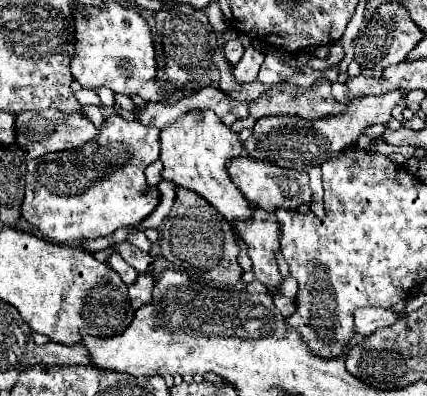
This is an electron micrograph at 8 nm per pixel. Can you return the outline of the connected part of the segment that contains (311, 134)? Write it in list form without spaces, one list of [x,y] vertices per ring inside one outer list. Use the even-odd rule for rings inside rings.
[[[391,89],[383,95],[363,97],[359,101],[349,103],[349,111],[333,117],[323,117],[317,121],[307,121],[301,117],[261,117],[253,127],[253,137],[245,143],[247,155],[271,161],[279,167],[309,171],[313,165],[323,163],[331,151],[343,151],[347,145],[357,141],[363,129],[367,129],[369,125],[375,123],[387,125],[393,109],[397,107],[397,103],[405,93],[407,93],[405,89]]]

